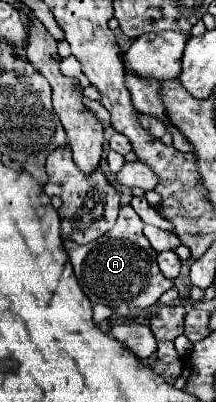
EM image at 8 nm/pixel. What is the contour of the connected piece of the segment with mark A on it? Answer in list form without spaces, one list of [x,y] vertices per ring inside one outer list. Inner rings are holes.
[[[122,206],[114,228],[106,236],[102,236],[102,242],[94,240],[84,246],[64,242],[76,280],[92,304],[104,304],[114,312],[124,310],[126,314],[130,310],[136,312],[152,306],[168,288],[172,288],[174,282],[162,276],[156,264],[156,252],[144,238],[142,228],[144,222],[140,220],[140,216],[130,206]]]

